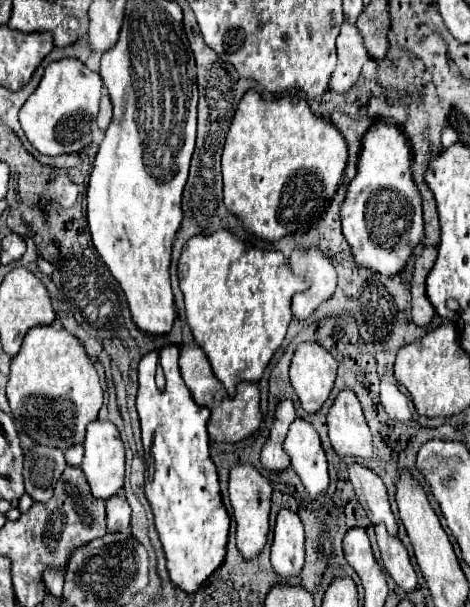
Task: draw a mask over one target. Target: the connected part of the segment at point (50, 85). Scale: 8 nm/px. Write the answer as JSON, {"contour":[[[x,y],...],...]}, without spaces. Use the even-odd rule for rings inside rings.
{"contour":[[[78,59],[52,61],[36,91],[20,109],[20,125],[28,141],[42,155],[64,155],[80,153],[92,143],[92,135],[98,129],[96,115],[102,97],[102,79],[90,71]]]}

